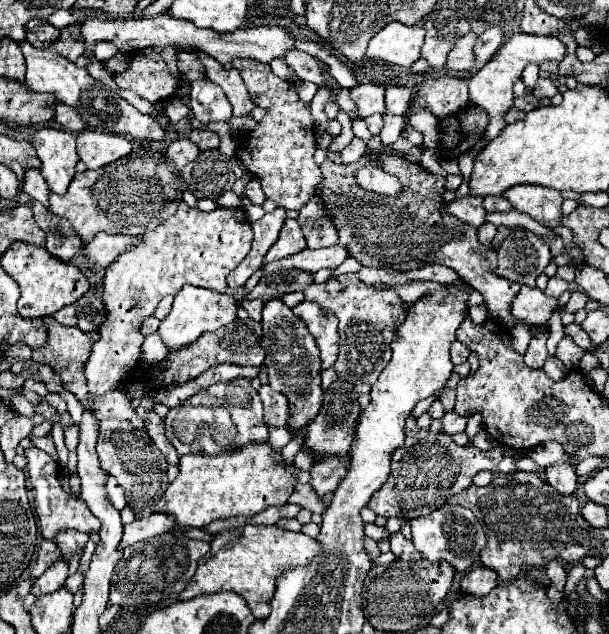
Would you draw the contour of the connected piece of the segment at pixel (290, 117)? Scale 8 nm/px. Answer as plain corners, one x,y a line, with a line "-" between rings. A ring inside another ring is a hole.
235,60
235,68
241,72
245,86
257,106
267,108
259,128
245,134
237,148
245,168
261,180
261,188
269,200
287,210
301,210
313,198
313,190
322,180
320,167
313,162
315,152
315,126
311,112
299,100
295,84
281,80
271,72
269,64
255,60

